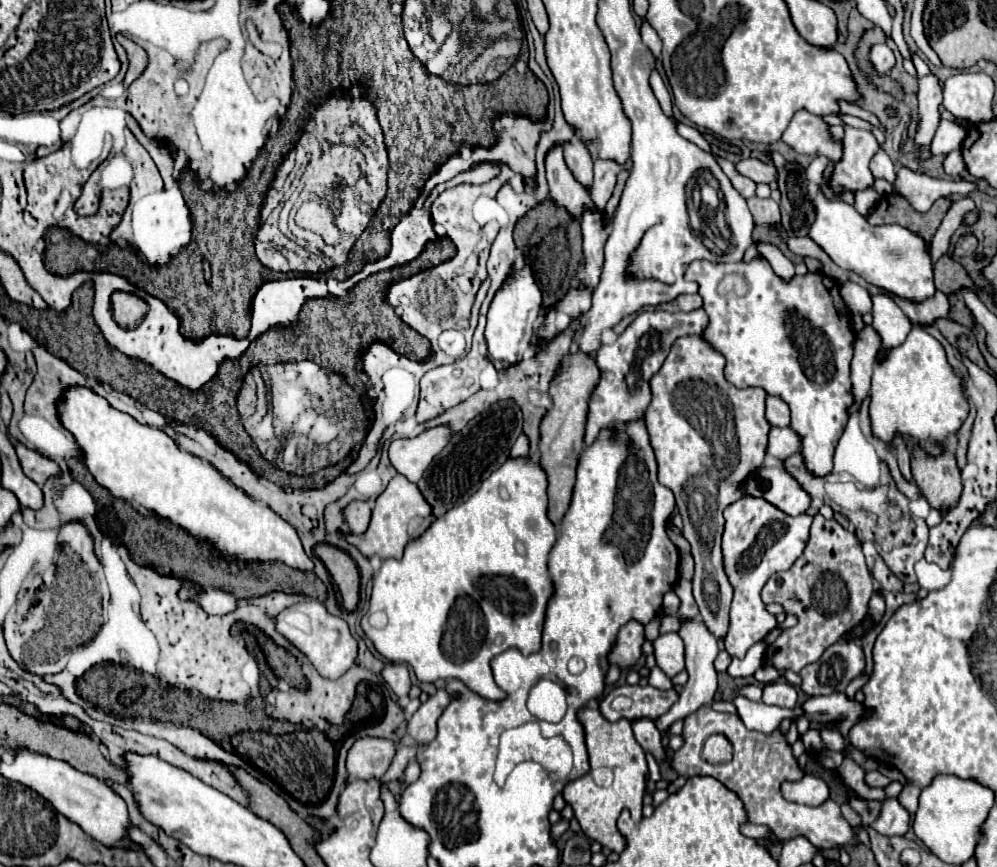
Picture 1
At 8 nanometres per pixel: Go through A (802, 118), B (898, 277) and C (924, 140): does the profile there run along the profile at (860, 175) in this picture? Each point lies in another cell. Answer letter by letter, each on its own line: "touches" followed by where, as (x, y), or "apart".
A: touches (842, 151)
B: touches (827, 195)
C: apart

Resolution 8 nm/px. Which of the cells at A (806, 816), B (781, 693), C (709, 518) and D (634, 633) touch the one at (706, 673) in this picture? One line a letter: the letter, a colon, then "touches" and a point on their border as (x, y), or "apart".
A: touches (696, 710)
B: apart
C: touches (707, 628)
D: apart

